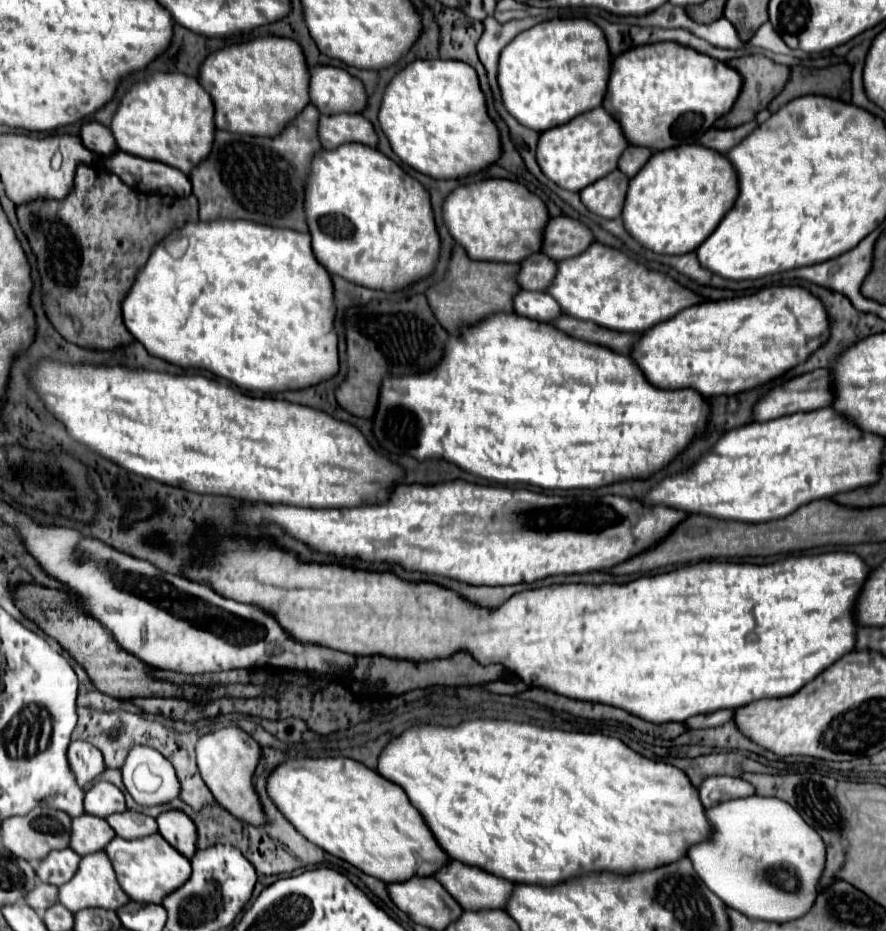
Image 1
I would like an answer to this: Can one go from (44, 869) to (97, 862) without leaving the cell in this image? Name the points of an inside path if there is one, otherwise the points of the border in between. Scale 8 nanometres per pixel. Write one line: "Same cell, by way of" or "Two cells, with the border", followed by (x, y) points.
Two cells, with the border (59, 888), (72, 880), (76, 871), (78, 871), (82, 857)

